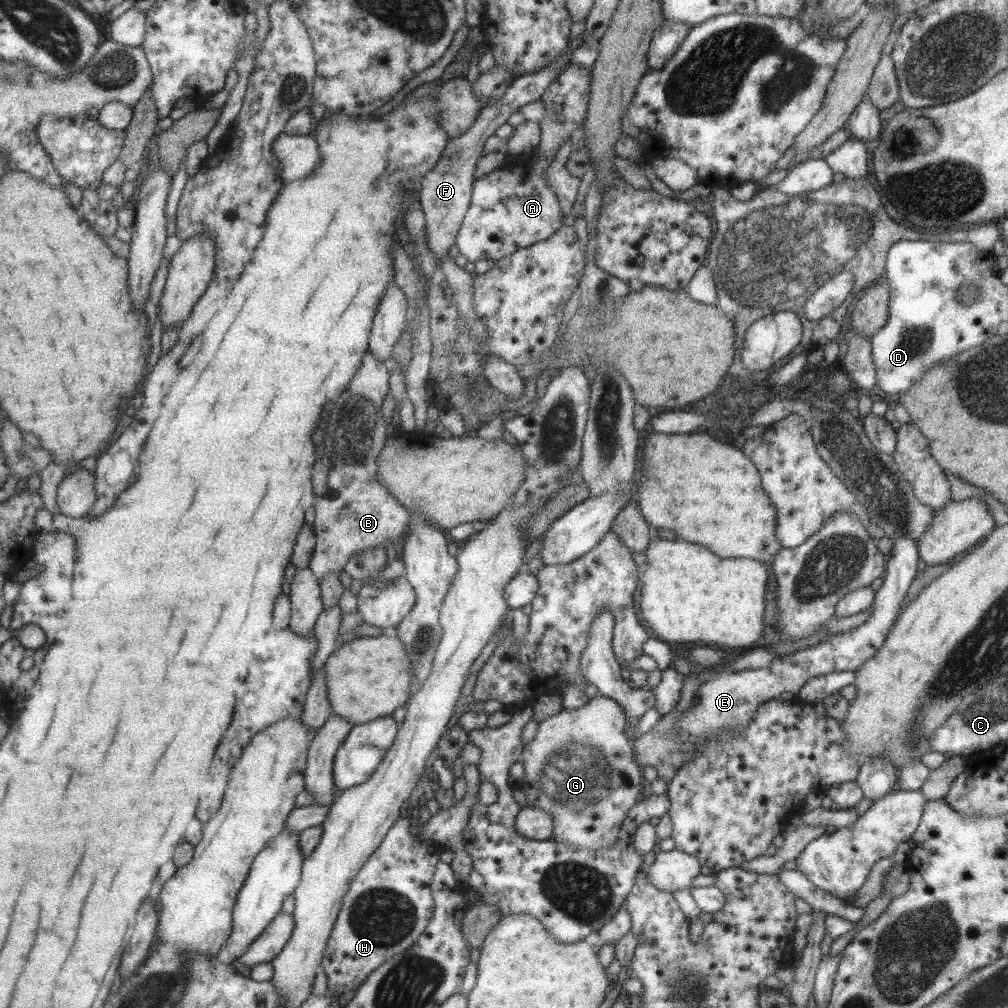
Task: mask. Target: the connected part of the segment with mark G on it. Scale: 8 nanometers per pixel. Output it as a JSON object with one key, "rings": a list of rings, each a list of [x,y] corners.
{"rings":[[[599,694],[575,710],[562,709],[538,722],[533,739],[521,750],[520,760],[524,774],[515,786],[525,795],[527,807],[537,807],[553,817],[553,830],[547,839],[586,849],[609,848],[617,841],[625,815],[641,797],[645,784],[625,736],[623,709],[615,700]]]}

